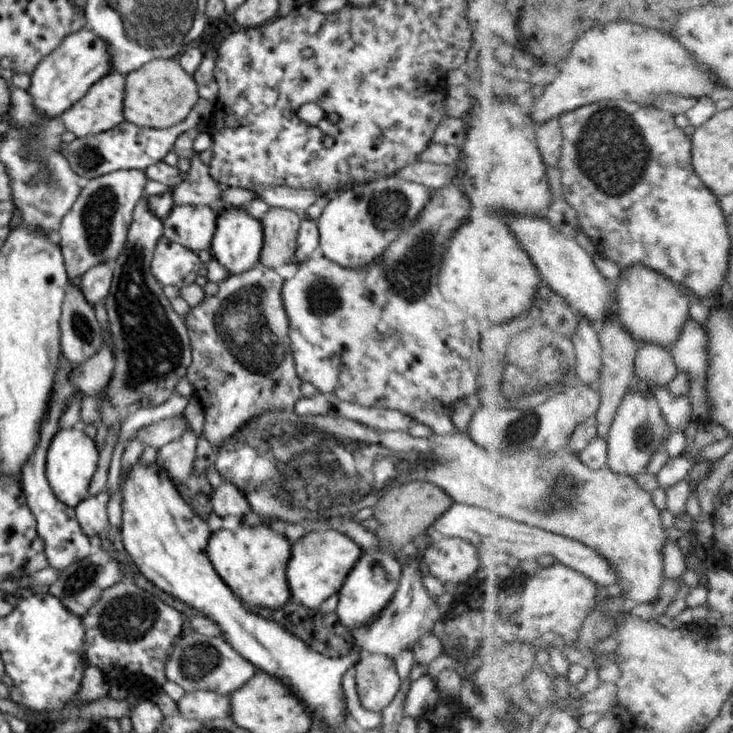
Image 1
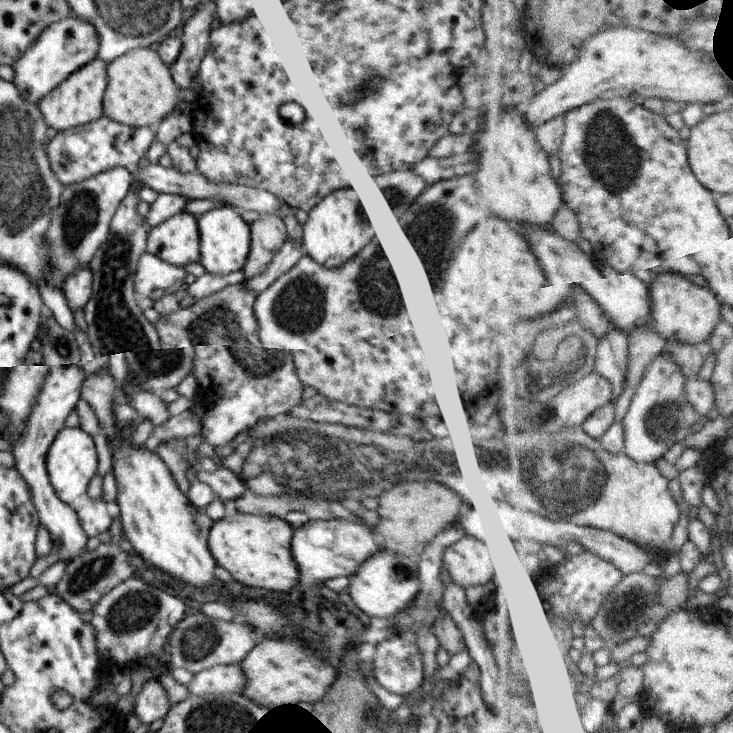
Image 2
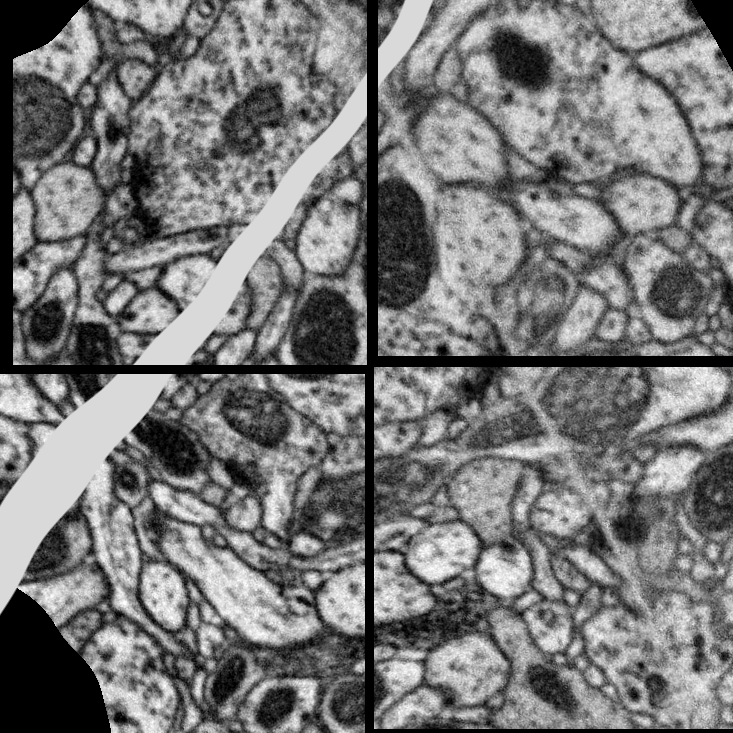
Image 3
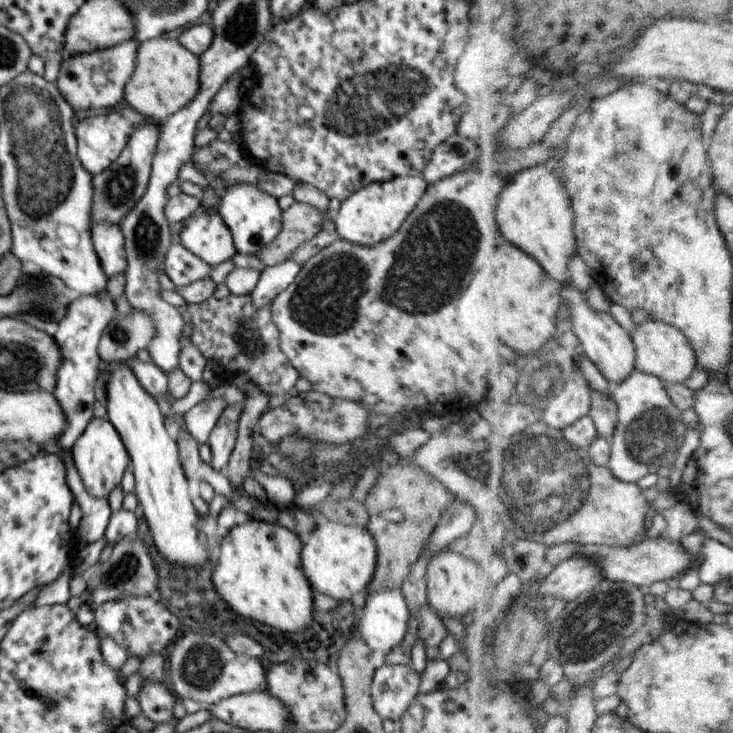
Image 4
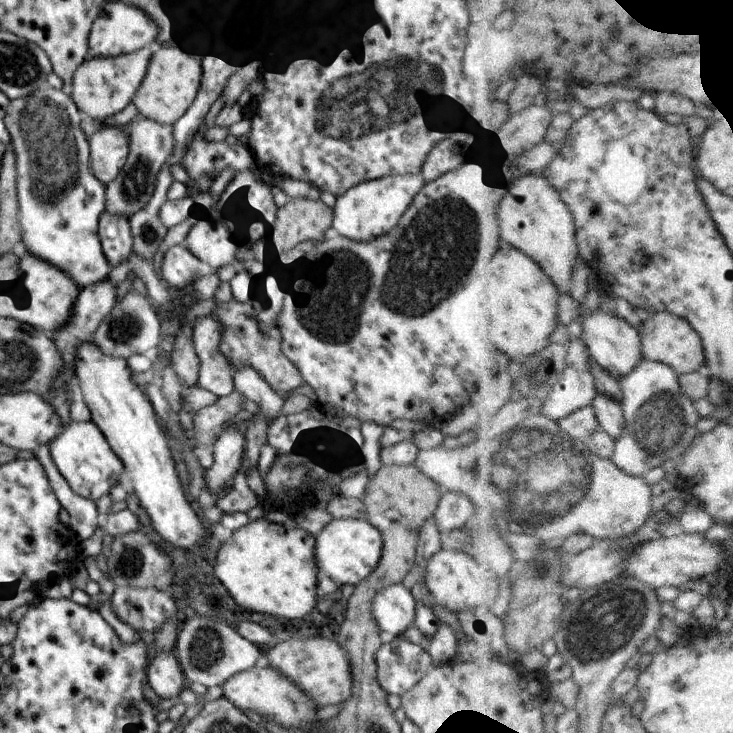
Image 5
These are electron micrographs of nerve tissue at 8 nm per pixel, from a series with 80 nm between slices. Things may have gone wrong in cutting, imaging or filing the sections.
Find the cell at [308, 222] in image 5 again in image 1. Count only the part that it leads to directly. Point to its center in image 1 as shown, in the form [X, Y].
[281, 226]

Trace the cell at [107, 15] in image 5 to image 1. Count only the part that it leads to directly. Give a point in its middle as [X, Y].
[81, 61]

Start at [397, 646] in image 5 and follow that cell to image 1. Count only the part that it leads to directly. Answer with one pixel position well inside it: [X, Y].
[377, 680]

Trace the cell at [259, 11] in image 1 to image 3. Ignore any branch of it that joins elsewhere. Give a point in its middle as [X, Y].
[136, 78]

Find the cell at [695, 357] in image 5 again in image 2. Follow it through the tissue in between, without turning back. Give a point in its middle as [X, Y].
[686, 312]

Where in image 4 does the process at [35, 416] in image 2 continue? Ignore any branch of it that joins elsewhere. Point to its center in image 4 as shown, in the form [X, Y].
[78, 335]

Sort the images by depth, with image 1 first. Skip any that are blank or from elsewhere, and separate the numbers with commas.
1, 2, 3, 4, 5

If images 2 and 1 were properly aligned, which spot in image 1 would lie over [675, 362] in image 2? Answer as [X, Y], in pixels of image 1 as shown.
[652, 373]

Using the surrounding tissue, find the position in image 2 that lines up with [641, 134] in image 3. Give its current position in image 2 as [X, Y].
[719, 257]

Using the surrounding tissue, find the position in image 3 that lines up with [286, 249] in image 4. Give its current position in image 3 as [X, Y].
[267, 304]

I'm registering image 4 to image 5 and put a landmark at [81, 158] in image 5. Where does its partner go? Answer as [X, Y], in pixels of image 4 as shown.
[73, 151]

